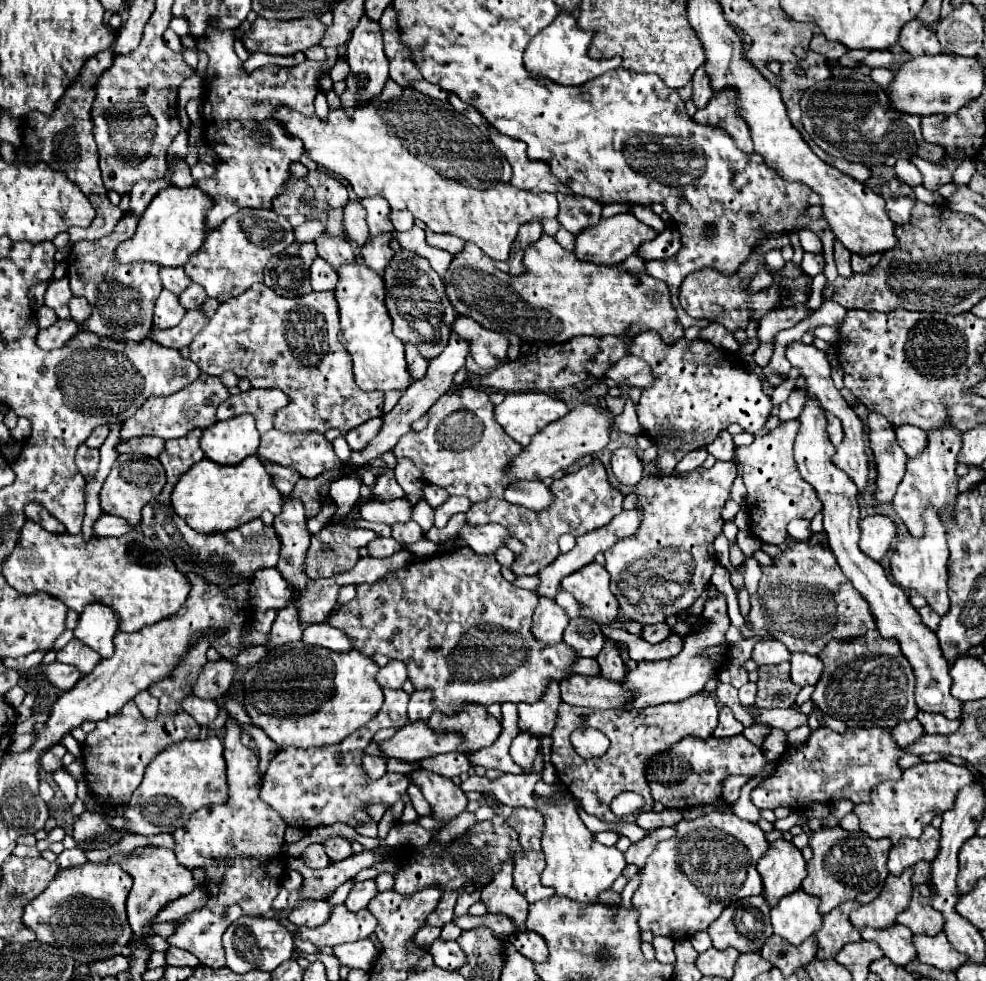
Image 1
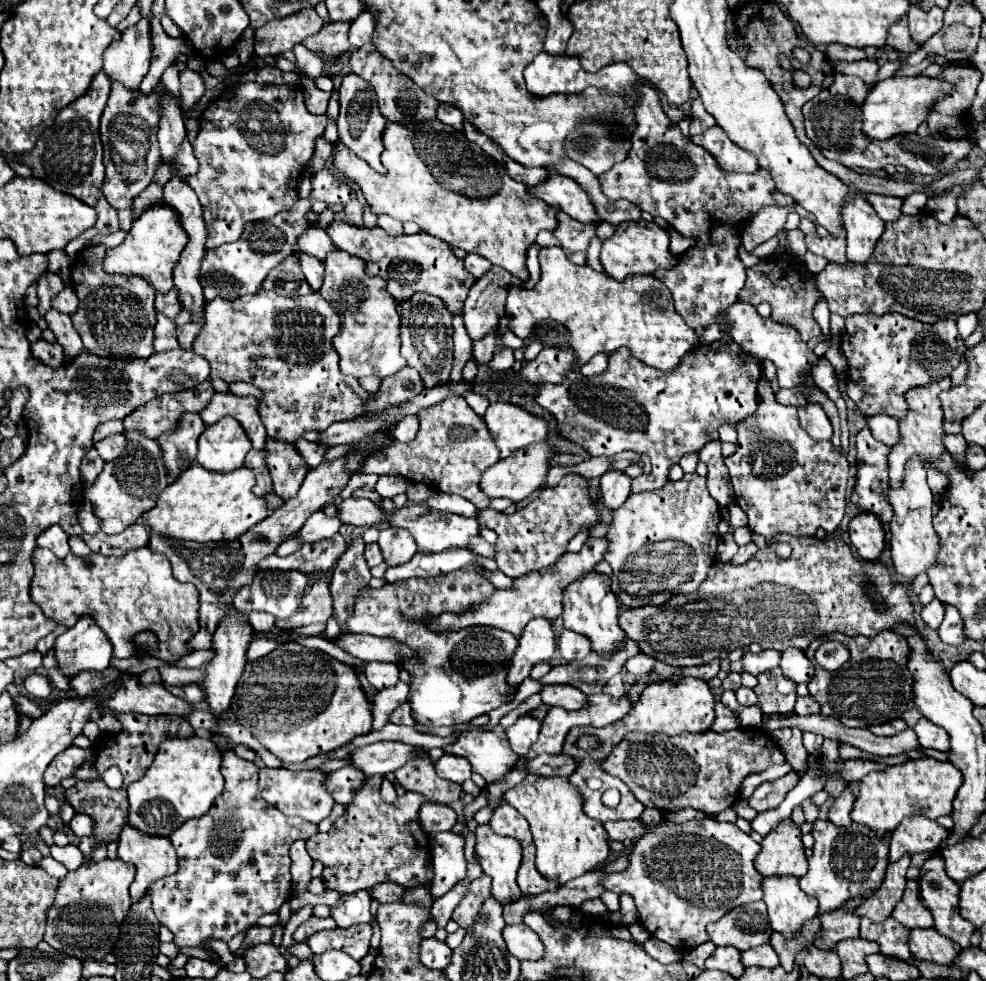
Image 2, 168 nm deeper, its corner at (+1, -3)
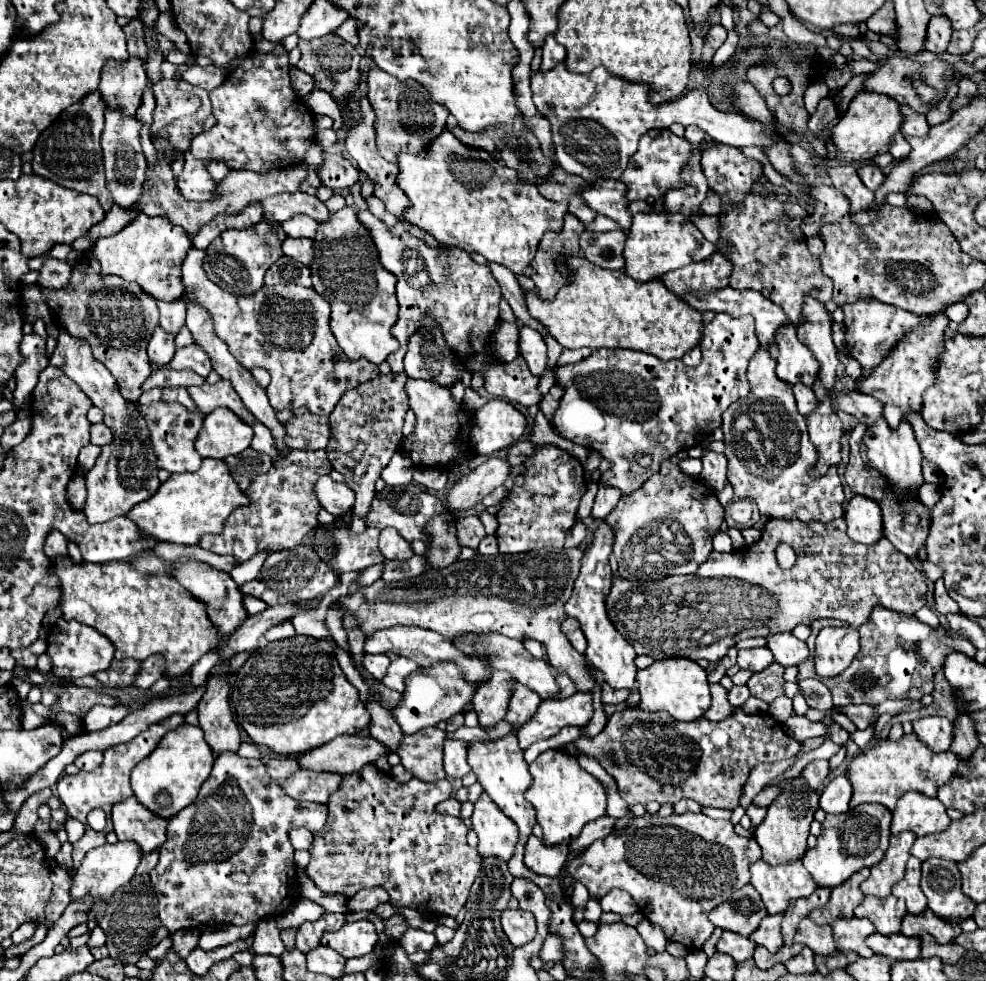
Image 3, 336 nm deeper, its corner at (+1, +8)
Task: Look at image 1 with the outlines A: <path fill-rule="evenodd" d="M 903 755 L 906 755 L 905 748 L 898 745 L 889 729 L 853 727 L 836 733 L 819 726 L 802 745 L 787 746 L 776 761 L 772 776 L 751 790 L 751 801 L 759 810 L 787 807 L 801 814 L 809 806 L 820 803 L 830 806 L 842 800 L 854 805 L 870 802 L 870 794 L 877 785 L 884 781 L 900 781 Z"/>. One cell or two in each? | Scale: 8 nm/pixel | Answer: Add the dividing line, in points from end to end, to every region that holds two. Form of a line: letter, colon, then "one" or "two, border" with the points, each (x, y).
A: one

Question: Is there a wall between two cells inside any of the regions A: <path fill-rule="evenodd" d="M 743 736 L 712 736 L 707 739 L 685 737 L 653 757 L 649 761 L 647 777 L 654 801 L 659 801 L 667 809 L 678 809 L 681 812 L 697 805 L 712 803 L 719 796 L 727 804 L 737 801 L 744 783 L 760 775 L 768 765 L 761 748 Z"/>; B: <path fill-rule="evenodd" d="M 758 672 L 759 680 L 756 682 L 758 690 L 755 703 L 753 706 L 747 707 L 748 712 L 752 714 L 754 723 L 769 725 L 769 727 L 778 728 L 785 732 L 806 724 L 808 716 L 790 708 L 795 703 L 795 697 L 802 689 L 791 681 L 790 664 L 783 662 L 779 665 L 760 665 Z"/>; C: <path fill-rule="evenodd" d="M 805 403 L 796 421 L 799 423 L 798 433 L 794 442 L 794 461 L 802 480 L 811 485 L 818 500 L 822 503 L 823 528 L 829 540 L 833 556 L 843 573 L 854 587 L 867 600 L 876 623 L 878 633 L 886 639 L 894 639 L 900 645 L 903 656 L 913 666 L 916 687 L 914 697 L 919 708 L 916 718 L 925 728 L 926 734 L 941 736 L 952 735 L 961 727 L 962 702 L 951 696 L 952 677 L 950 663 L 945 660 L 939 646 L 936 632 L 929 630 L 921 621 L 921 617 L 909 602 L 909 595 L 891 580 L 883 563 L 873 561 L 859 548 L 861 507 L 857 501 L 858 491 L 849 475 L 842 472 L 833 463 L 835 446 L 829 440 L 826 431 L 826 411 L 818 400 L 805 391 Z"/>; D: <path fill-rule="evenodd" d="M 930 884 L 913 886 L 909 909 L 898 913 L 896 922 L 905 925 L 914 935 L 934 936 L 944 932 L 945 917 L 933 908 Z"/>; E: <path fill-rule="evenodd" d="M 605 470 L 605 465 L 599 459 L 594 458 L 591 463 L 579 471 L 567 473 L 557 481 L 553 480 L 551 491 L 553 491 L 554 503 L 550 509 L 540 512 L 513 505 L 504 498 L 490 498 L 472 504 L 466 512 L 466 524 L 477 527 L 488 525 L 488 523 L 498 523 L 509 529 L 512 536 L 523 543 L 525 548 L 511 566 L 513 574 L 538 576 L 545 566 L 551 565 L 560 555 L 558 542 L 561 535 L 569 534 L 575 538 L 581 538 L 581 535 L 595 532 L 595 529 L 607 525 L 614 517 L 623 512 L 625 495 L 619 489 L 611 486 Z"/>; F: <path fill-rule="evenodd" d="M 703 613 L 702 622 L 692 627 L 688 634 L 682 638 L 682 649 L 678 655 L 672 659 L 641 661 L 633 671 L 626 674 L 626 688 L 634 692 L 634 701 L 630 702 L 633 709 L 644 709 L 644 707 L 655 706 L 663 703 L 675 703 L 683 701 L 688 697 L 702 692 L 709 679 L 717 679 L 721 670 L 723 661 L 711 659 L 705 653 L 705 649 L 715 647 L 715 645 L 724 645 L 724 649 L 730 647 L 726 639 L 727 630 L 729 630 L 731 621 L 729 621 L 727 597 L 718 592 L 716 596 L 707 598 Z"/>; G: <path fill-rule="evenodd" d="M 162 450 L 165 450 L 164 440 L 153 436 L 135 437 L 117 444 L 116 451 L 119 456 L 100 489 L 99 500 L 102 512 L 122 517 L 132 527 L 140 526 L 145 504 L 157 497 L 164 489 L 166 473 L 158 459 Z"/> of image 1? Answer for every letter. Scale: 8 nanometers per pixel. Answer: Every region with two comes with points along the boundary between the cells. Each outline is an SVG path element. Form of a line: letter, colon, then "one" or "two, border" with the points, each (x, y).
A: two, border (751, 777), (745, 774), (729, 775), (721, 783), (721, 795)
B: two, border (754, 705), (767, 708), (789, 708)
C: two, border (919, 710), (941, 712), (948, 718), (958, 718), (960, 720)
D: one
E: one
F: one
G: two, border (119, 454), (135, 452), (157, 458)

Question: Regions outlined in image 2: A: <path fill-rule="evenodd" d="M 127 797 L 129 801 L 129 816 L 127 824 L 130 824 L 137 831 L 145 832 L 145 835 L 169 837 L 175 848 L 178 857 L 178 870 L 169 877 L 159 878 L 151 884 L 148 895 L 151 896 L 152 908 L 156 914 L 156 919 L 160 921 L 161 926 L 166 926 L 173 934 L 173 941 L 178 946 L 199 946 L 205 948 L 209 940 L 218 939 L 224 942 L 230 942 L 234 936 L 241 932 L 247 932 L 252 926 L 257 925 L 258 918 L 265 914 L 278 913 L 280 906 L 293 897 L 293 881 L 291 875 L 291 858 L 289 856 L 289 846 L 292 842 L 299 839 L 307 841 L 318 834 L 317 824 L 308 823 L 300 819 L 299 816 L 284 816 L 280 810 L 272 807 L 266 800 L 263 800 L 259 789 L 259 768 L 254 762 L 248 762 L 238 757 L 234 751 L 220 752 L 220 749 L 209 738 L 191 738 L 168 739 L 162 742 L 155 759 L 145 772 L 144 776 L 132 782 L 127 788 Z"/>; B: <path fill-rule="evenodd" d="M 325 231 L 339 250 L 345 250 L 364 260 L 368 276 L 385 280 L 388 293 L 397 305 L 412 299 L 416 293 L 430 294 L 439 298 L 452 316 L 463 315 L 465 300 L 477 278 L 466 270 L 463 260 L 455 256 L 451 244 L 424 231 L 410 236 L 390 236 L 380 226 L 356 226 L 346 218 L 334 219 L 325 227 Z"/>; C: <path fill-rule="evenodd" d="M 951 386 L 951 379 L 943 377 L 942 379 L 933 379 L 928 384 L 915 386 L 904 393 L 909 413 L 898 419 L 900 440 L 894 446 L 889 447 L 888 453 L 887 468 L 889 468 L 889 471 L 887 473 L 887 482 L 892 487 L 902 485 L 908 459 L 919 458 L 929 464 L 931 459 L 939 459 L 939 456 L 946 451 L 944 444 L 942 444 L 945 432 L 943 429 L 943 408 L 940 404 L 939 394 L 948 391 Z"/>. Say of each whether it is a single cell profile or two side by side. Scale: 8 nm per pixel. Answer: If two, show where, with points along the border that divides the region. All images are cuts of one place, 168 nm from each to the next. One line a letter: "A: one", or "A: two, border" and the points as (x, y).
A: two, border (222, 753), (220, 773), (224, 781), (223, 789), (202, 815), (187, 819), (169, 836)
B: one
C: one

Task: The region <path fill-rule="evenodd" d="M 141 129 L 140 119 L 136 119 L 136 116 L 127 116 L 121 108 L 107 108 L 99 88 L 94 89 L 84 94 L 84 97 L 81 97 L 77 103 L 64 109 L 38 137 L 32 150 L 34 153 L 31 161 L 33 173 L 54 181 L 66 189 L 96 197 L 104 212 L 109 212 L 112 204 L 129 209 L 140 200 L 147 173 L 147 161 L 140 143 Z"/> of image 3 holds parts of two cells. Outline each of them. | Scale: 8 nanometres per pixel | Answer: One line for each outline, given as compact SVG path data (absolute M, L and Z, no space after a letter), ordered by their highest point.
M99 88L84 94L77 103L69 105L38 137L32 150L34 158L31 164L35 175L54 181L66 189L96 197L101 209L109 212L114 200L106 189L101 146L106 108Z
M106 108L105 124L101 135L101 146L105 167L105 184L111 193L114 204L129 209L140 200L143 194L147 161L140 143L142 121L127 116L121 108Z

